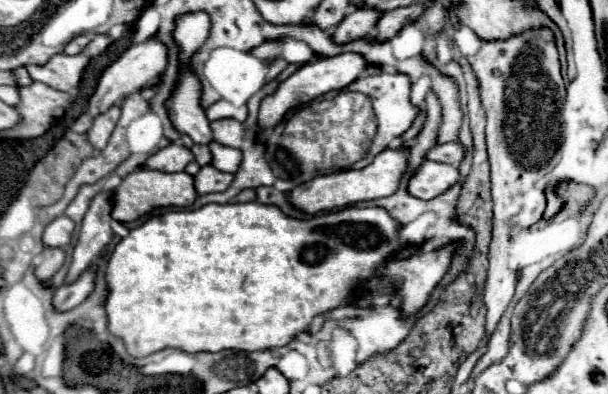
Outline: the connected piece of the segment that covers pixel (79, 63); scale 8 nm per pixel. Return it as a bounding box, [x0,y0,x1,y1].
[26,53,90,91]

